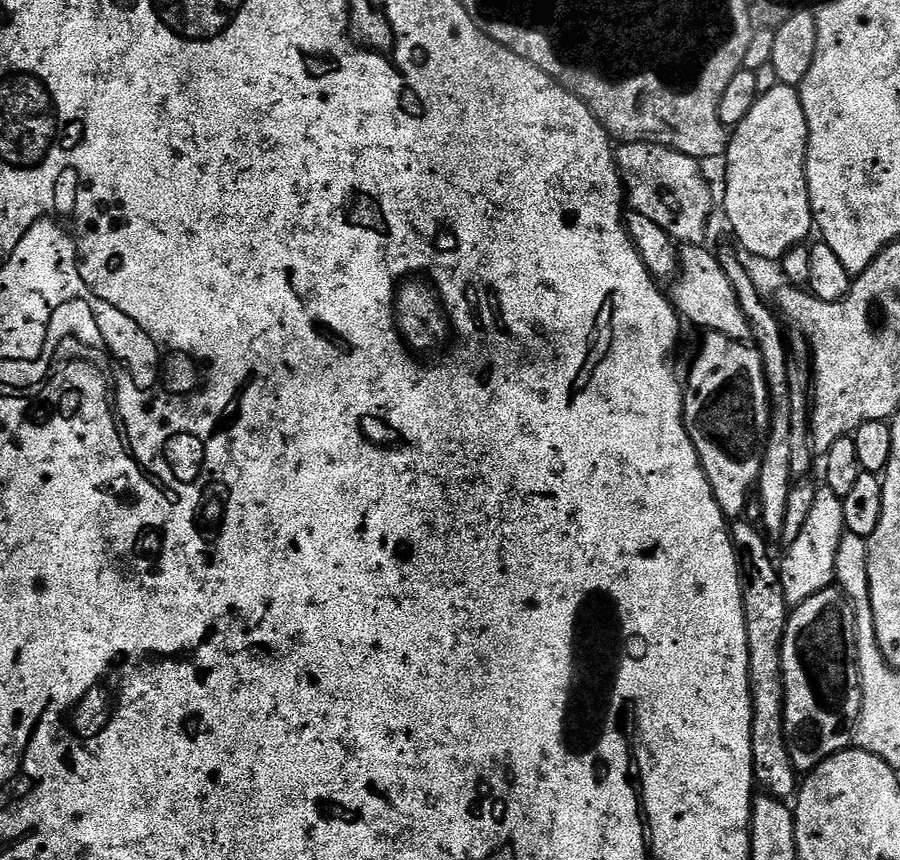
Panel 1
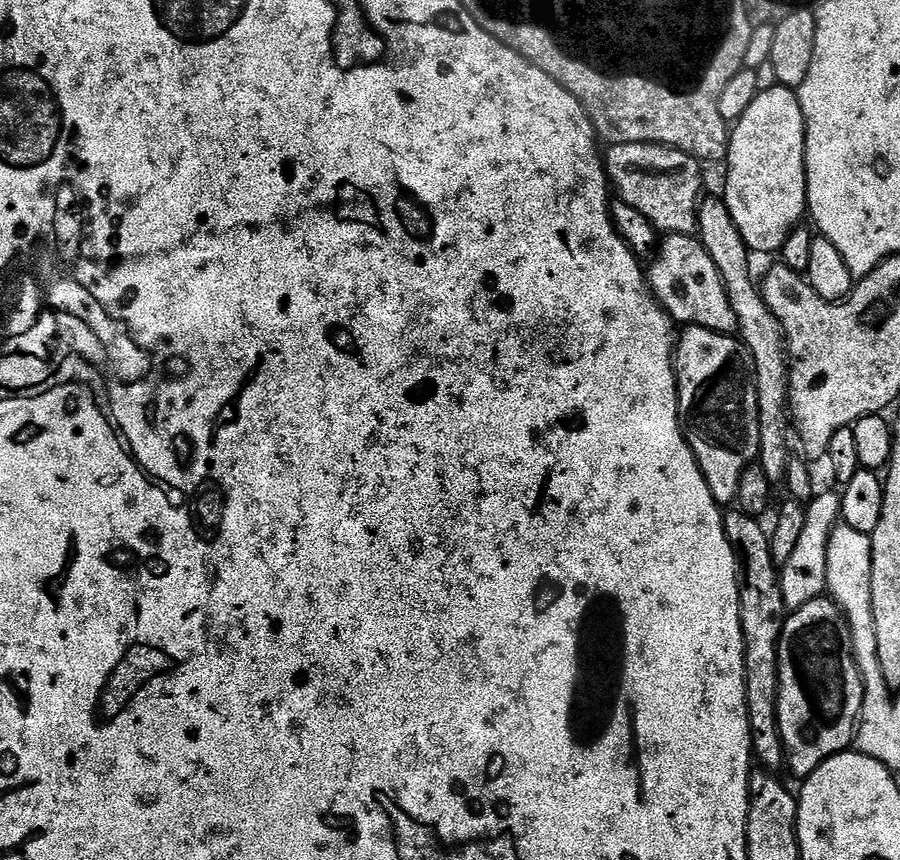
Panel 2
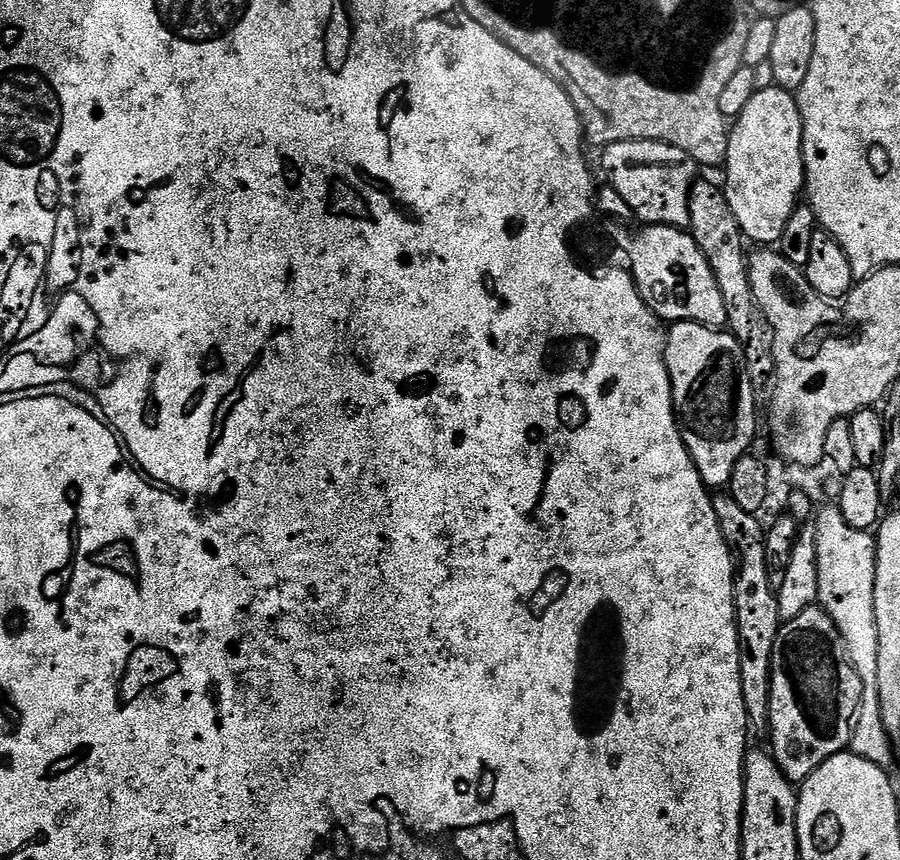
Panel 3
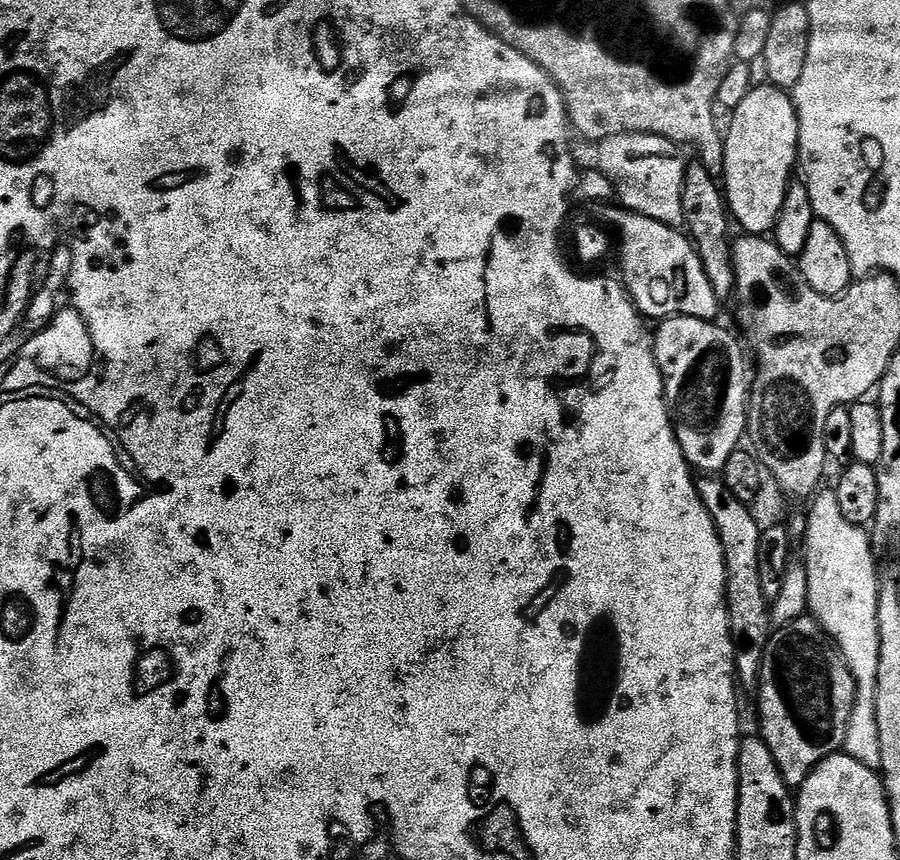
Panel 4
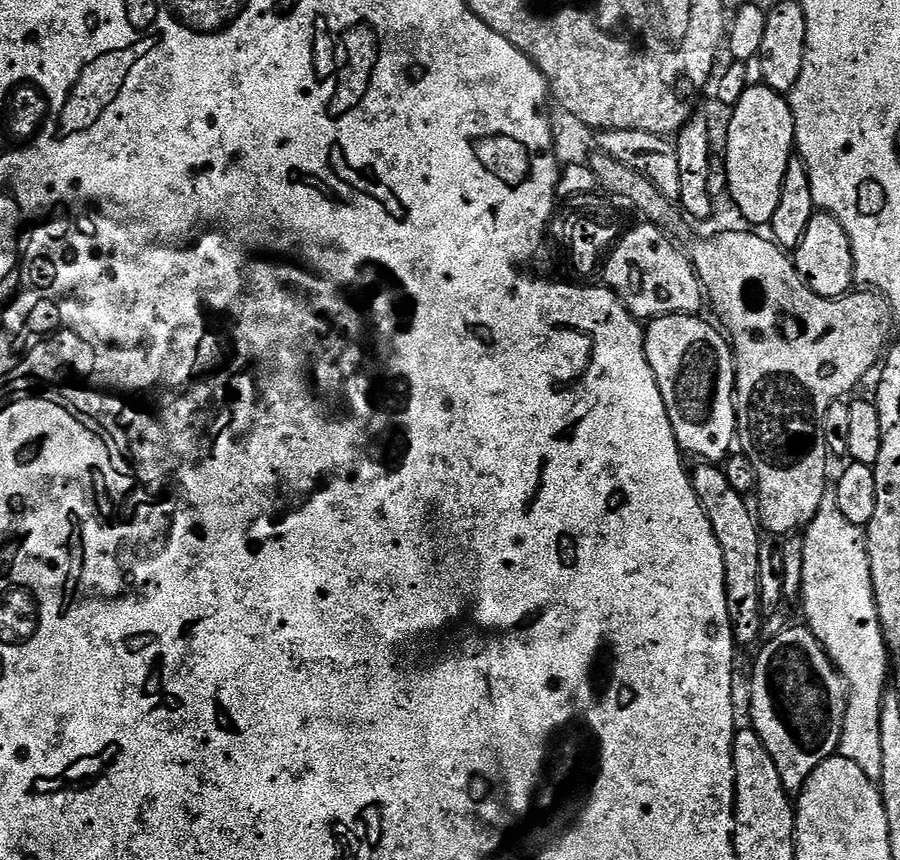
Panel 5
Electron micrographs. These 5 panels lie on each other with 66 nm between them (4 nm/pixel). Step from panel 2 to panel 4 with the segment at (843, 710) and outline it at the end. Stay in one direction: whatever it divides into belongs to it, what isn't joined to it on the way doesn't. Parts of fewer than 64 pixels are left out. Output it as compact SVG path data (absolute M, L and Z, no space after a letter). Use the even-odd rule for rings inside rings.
M805 614L801 620L790 622L790 626L776 628L772 636L768 639L766 654L764 655L762 670L760 671L758 695L760 695L759 735L766 742L766 746L770 746L770 754L774 754L774 762L778 762L778 770L782 774L782 778L787 782L789 788L793 790L799 789L800 785L806 782L806 778L809 774L811 774L827 756L835 756L843 749L846 730L850 722L850 714L852 713L853 706L856 705L856 679L852 677L852 671L849 670L847 662L844 661L844 657L841 656L840 649L837 648L835 643L829 640L827 634L824 633L823 626L811 615Z

